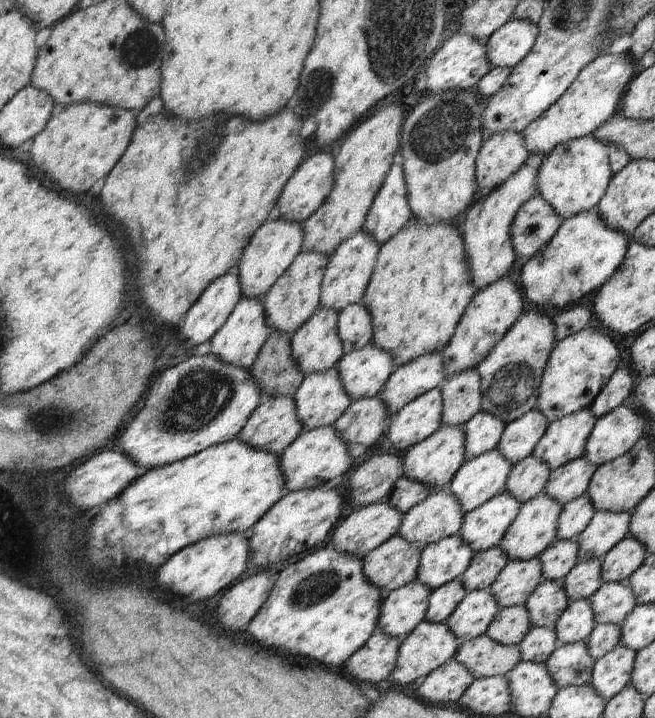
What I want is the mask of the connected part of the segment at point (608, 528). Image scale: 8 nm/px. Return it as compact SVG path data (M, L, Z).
M596 511L588 526L574 540L578 543L577 562L602 559L624 537L628 536L631 513Z

